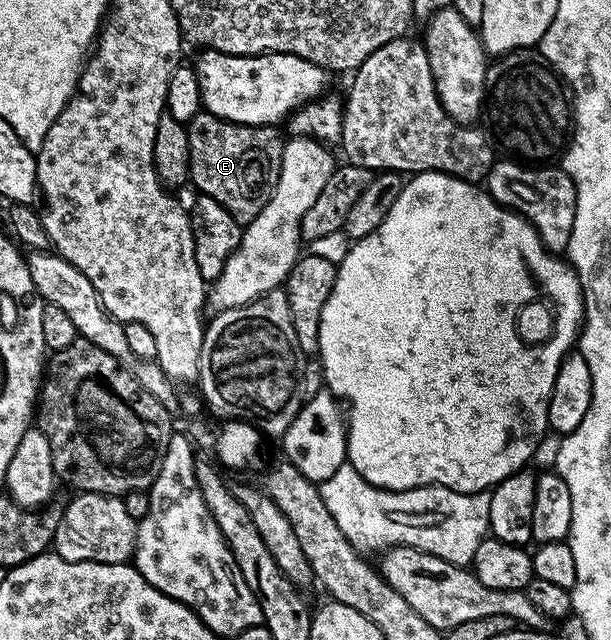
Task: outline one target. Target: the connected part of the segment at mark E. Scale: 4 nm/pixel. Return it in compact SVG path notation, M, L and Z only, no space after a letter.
M203 110L194 117L186 127L188 130L188 141L190 142L190 170L188 171L188 175L190 177L191 187L196 187L197 189L195 191L199 193L199 195L214 198L214 202L218 202L222 207L224 207L225 210L234 217L237 224L247 226L262 210L262 206L266 206L266 202L270 202L270 198L276 189L278 174L280 173L280 167L282 166L282 154L284 153L284 145L286 143L285 137L280 137L279 131L281 129L276 126L261 126L259 124L235 124L234 122L223 120L222 118L218 118L214 114L210 114Z

